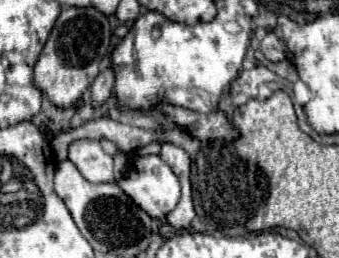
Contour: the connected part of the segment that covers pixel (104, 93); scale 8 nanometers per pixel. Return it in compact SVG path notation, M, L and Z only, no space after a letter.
M111 67L101 71L97 75L97 79L93 81L93 85L91 85L91 103L93 103L95 109L99 109L111 97L113 81L115 81L115 77L113 77L113 69Z

